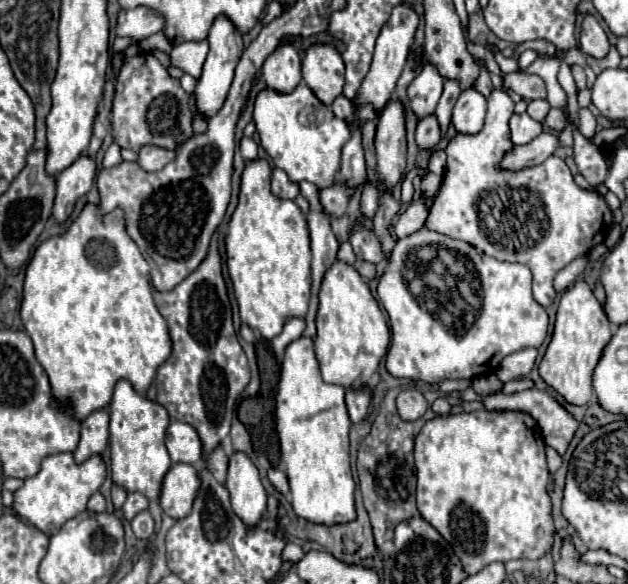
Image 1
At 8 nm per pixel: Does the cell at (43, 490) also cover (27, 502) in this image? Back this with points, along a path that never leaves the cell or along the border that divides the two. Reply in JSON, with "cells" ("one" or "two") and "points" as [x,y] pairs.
{"cells":"one","points":[[25,498]]}

